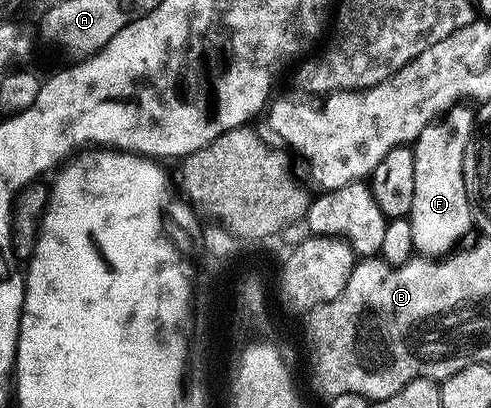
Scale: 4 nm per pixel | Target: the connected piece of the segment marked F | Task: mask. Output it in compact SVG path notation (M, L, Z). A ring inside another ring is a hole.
M465 104L454 106L439 121L428 126L411 146L415 160L415 196L411 199L411 212L407 216L409 238L414 251L429 260L448 255L452 251L449 249L468 230L474 229L467 188L463 184L463 168L475 117L474 111L467 107Z

